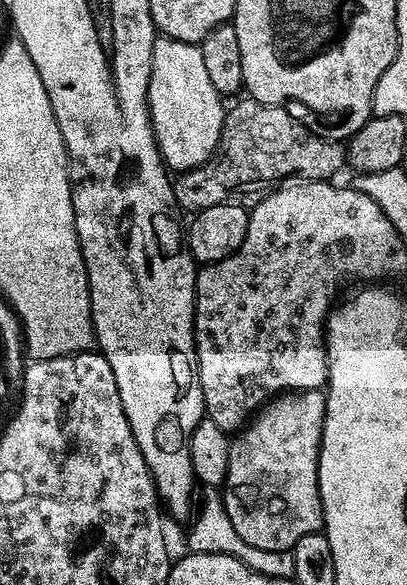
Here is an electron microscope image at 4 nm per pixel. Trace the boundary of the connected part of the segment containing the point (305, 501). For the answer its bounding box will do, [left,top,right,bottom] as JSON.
[222,390,326,550]

